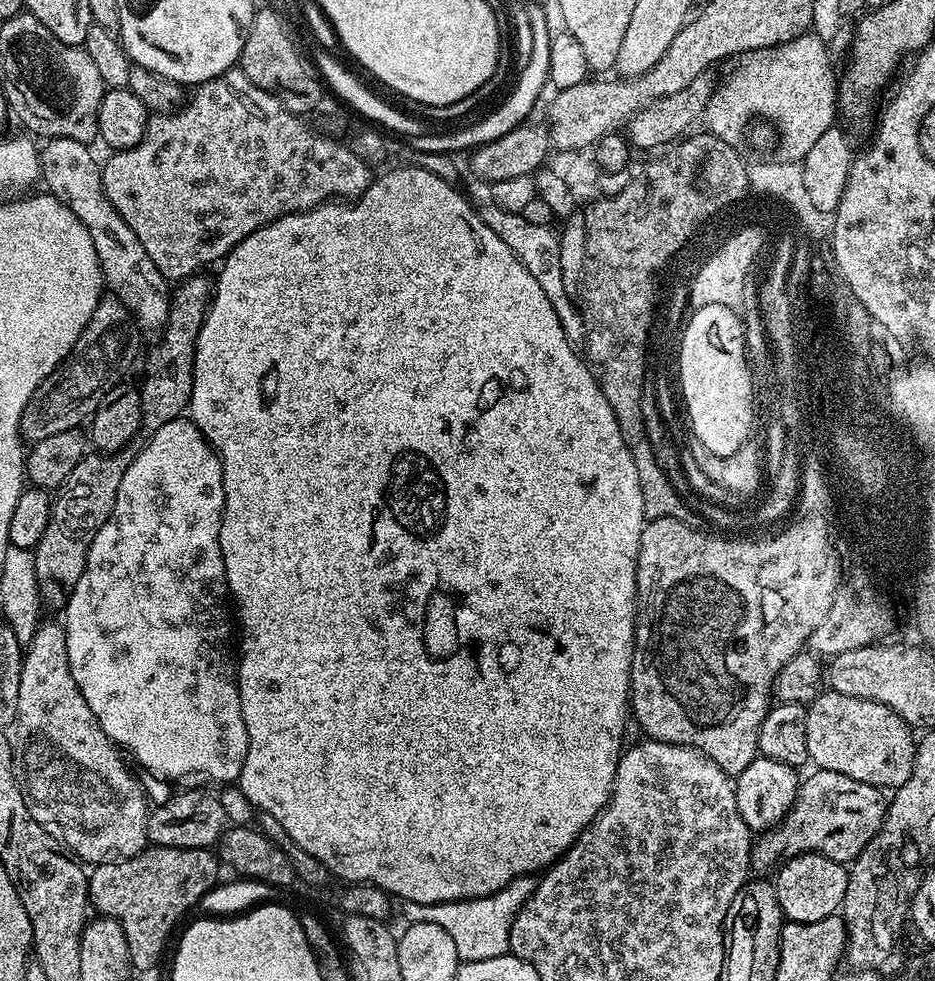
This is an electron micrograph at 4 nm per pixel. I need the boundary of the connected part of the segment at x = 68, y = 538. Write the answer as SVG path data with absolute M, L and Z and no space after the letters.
M130 443L119 452L84 455L55 493L52 521L34 549L38 590L45 609L60 610L67 604L78 578L82 578L86 570L86 558L90 554L96 531L108 521L114 510L122 474L126 474L126 466L130 466L137 451L137 445Z

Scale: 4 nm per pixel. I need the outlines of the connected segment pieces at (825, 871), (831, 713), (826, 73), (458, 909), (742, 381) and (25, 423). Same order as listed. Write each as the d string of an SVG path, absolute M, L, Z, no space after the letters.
M803 852L801 856L783 861L775 876L776 897L778 906L784 912L785 921L818 922L841 911L841 904L846 897L848 868L838 861L820 856L816 852Z
M824 690L807 705L806 750L817 769L846 774L881 790L895 790L914 770L917 741L913 729L882 702Z
M812 35L797 36L771 50L749 55L745 64L738 65L725 80L721 79L710 102L704 107L702 120L708 123L707 131L718 138L738 136L744 140L750 125L756 120L755 116L761 116L759 119L774 126L778 136L812 136L812 141L818 142L818 138L822 138L822 134L826 134L826 130L837 123L838 80L835 75L832 77L832 66L828 62L829 45Z
M529 874L515 876L502 890L473 900L455 900L445 904L419 904L406 900L402 904L405 921L414 924L431 922L434 926L446 930L446 934L450 934L451 940L454 941L454 950L458 950L458 958L465 964L506 956L509 955L508 943L514 918L522 910L537 883L537 877Z
M702 306L702 310L695 312L688 319L688 325L684 327L684 336L680 340L680 355L678 357L678 369L680 368L680 381L678 387L682 397L683 407L686 409L686 420L690 425L690 432L702 446L709 452L712 457L727 457L734 455L735 452L749 442L754 431L754 421L756 419L756 408L753 402L750 402L750 396L753 394L753 384L751 382L750 366L747 360L747 347L743 344L740 338L743 336L743 322L740 316L734 310L730 310L726 306Z
M111 294L105 295L89 318L86 330L82 330L71 354L37 386L34 395L28 399L20 420L23 439L35 442L62 430L79 429L80 423L91 417L106 390L125 379L124 371L135 362L140 352L140 339L142 333L136 327L127 304Z

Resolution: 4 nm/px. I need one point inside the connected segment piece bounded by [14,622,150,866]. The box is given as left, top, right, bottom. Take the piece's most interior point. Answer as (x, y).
(76, 784)

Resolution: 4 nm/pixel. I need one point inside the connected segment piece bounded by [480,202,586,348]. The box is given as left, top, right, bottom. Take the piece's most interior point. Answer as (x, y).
(537, 247)

